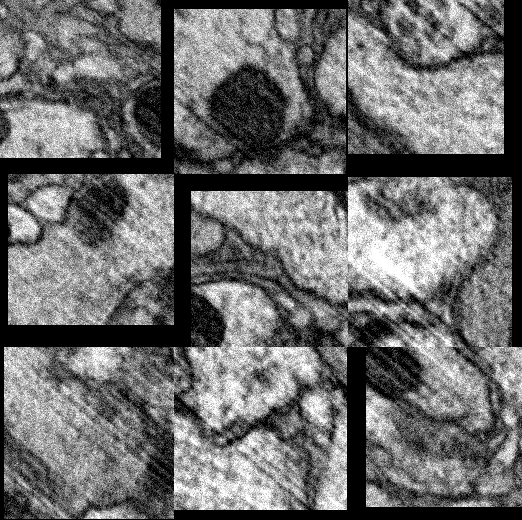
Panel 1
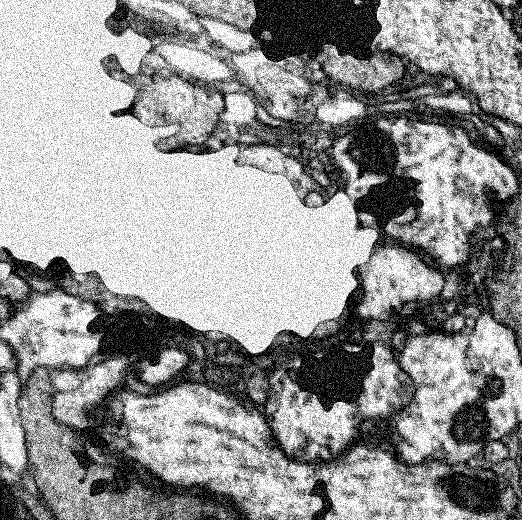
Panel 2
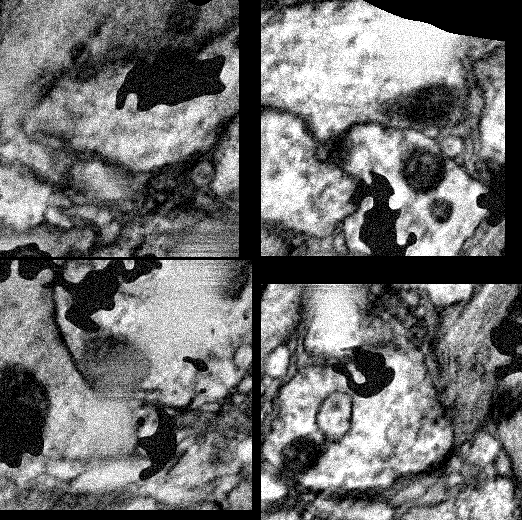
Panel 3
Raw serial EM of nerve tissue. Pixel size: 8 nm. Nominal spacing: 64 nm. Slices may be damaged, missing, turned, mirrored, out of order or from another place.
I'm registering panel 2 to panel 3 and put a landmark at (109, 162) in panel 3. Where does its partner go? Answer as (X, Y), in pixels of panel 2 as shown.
(163, 385)

